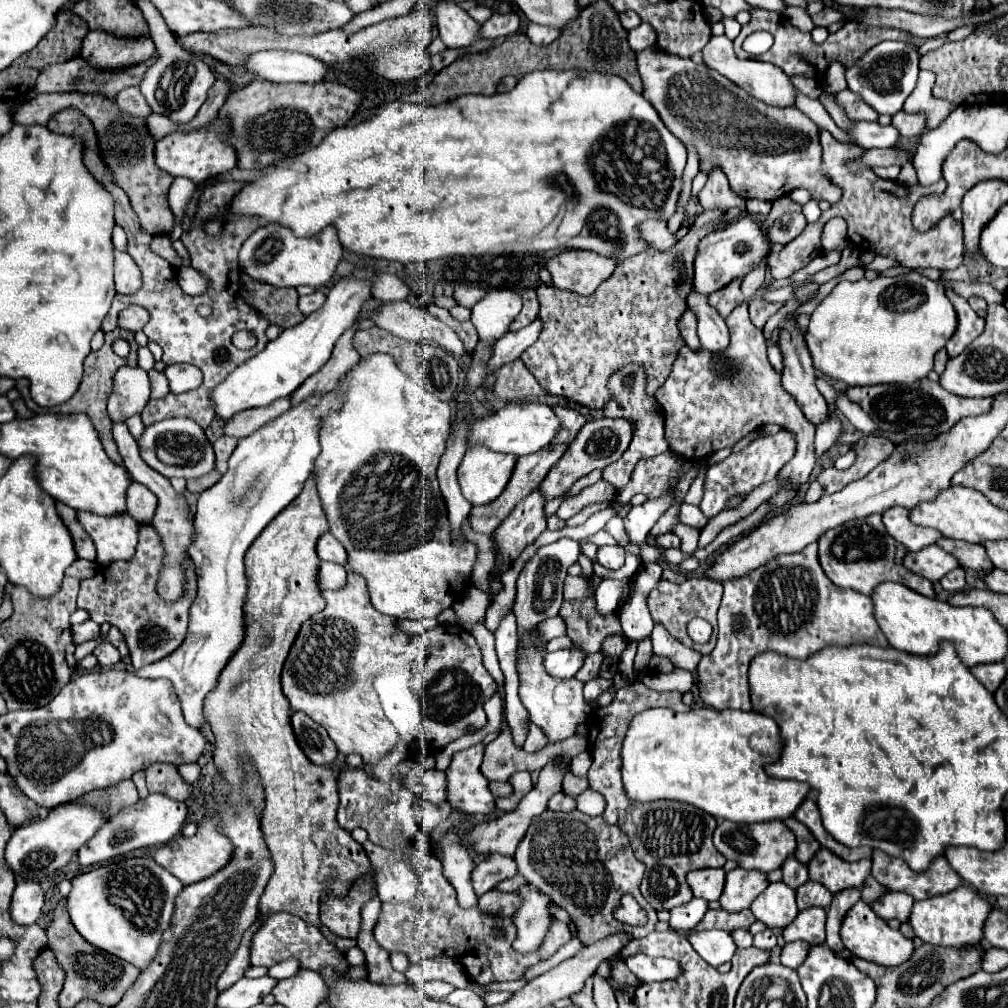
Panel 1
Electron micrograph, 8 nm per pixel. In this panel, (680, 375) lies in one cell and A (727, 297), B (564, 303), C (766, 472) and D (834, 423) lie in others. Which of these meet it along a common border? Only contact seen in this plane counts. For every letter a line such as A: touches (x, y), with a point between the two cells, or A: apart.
A: touches (735, 307)
B: touches (671, 370)
C: touches (796, 448)
D: touches (813, 443)

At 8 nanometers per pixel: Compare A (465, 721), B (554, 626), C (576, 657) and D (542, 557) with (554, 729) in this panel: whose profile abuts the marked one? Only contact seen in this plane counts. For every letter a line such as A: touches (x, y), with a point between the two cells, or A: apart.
A: apart
B: touches (541, 634)
C: touches (546, 668)
D: touches (528, 634)

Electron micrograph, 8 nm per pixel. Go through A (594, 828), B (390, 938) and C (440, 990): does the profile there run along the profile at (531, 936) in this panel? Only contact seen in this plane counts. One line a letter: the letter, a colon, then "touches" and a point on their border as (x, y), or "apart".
A: touches (542, 892)
B: touches (515, 935)
C: apart

